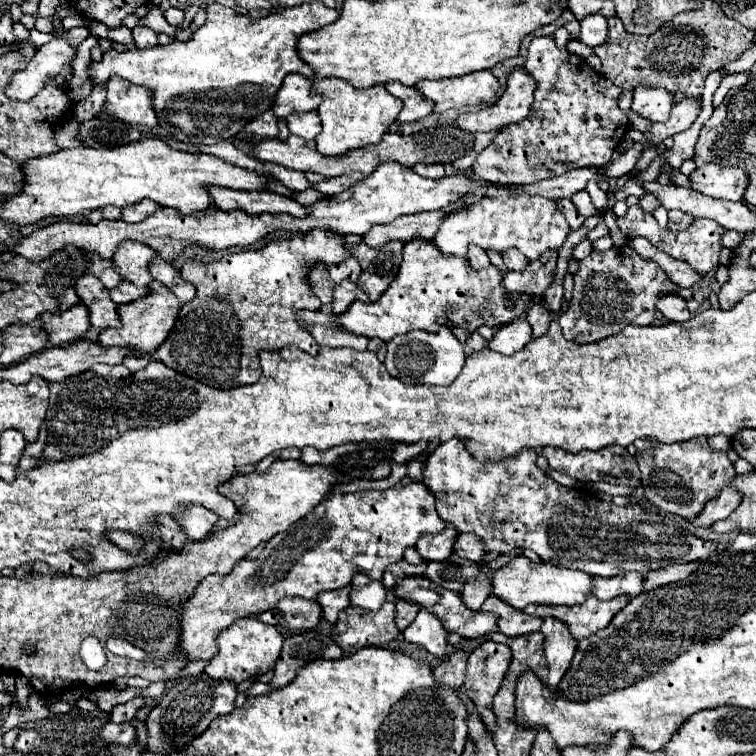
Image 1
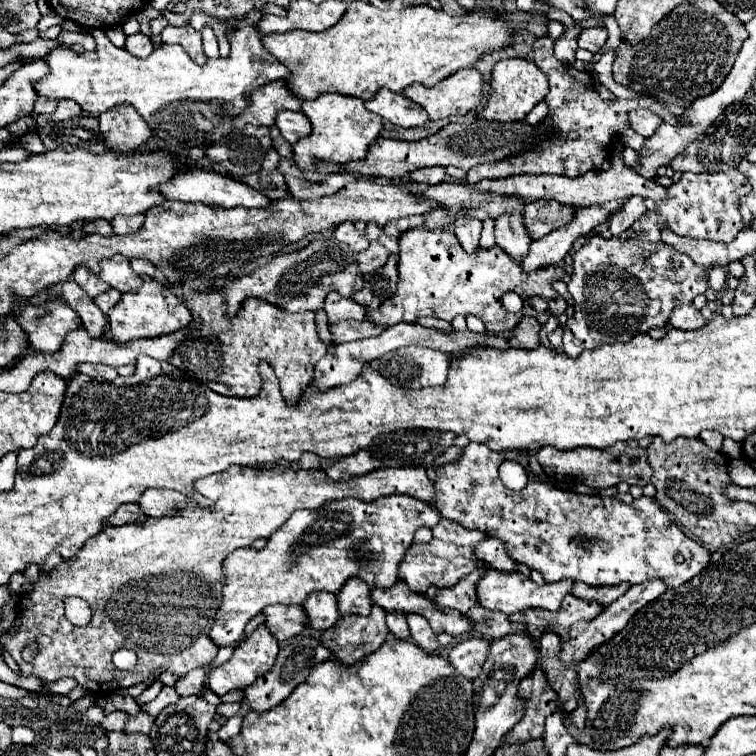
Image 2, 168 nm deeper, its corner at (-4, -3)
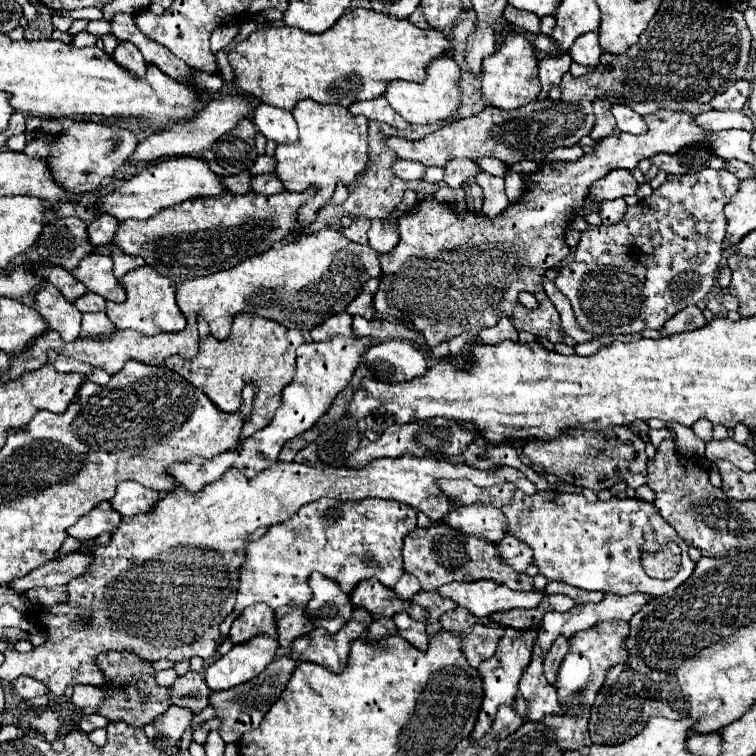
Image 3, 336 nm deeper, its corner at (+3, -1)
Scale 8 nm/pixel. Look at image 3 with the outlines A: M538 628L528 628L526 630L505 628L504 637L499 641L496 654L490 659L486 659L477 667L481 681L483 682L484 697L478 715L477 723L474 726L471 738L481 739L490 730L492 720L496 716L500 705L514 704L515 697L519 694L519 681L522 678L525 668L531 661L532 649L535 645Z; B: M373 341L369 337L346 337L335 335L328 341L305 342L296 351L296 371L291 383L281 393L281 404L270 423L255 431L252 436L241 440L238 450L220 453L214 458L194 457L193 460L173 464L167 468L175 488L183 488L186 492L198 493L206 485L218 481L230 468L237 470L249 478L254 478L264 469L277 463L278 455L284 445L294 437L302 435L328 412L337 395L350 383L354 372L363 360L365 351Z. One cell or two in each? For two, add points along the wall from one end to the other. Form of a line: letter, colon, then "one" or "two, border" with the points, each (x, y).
A: one
B: one

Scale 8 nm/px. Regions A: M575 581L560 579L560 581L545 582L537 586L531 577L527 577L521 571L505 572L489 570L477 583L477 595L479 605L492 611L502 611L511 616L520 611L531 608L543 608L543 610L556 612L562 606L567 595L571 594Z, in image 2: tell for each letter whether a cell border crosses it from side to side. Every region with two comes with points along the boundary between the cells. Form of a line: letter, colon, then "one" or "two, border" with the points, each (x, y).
A: one

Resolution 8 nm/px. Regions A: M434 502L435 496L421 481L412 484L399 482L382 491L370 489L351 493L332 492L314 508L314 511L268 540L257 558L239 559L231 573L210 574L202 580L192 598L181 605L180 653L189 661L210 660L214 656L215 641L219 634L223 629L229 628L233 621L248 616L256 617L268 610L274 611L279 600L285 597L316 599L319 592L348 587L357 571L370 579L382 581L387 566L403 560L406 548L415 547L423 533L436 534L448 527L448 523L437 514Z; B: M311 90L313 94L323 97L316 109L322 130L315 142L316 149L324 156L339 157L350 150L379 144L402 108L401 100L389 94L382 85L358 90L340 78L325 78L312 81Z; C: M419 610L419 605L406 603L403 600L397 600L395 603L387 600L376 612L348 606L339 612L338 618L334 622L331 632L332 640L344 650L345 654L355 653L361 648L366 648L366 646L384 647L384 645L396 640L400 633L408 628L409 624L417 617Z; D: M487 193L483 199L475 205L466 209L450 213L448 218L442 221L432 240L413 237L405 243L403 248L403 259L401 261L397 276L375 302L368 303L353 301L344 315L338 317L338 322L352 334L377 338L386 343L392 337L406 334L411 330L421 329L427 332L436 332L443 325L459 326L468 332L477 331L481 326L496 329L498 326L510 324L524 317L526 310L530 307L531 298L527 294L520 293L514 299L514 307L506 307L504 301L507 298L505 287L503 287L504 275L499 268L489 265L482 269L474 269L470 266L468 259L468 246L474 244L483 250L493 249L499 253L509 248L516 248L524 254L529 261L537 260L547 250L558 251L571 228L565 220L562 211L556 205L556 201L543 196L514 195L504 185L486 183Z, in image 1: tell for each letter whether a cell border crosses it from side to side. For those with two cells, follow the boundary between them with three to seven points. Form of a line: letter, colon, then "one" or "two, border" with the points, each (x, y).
A: one
B: one
C: two, border (394, 603), (395, 624), (400, 632)
D: two, border (432, 240), (446, 254), (467, 258)

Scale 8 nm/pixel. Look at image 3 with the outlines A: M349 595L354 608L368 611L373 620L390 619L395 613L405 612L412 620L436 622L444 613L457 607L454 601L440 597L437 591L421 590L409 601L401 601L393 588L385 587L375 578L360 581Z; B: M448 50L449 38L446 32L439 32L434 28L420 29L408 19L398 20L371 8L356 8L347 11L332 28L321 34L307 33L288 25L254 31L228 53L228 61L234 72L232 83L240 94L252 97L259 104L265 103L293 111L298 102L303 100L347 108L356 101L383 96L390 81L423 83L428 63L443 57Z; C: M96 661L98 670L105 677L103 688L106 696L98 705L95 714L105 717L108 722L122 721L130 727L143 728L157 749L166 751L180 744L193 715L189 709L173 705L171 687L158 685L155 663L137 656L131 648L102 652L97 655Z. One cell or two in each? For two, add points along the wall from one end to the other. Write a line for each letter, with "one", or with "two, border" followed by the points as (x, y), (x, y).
A: two, border (409, 601), (417, 604), (424, 610), (427, 621)
B: one
C: two, border (172, 705), (157, 717), (142, 727)

